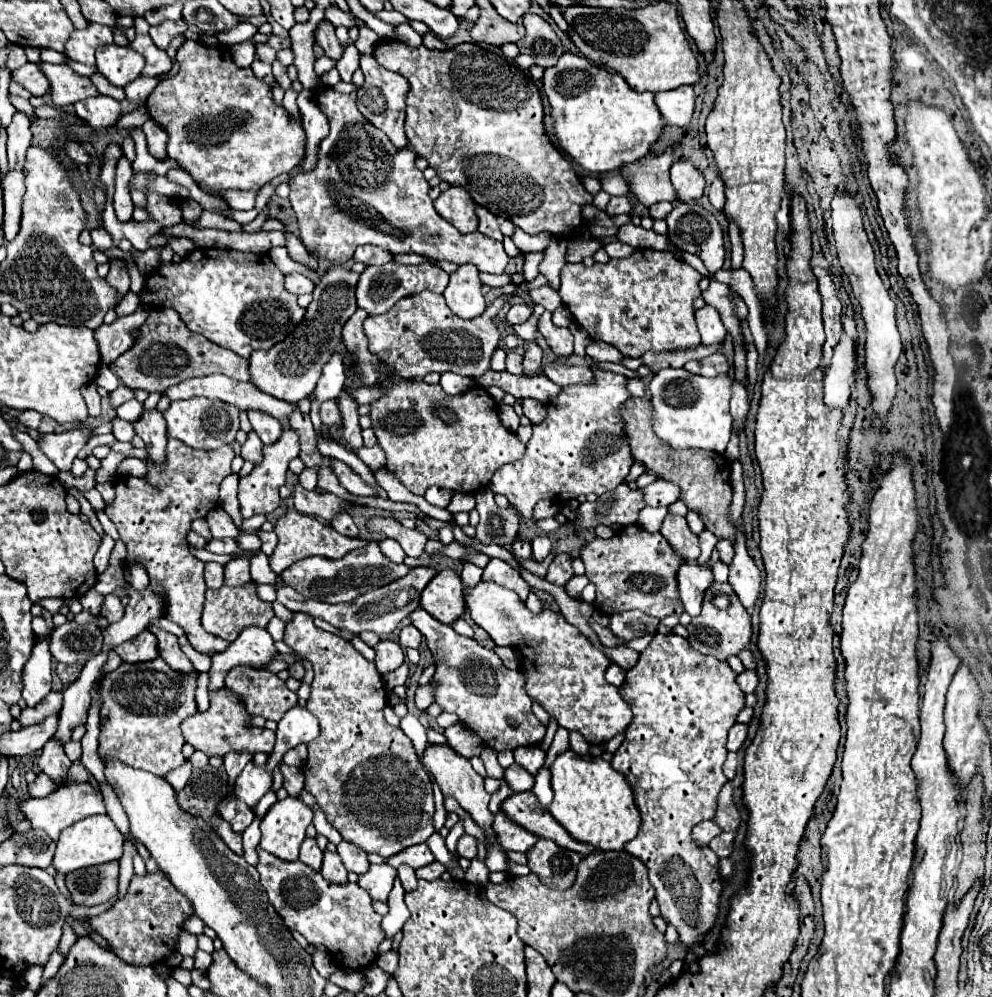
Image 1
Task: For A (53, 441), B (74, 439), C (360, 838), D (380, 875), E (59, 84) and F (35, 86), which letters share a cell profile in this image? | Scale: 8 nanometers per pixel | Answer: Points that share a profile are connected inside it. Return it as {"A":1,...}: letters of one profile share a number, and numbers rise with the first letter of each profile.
{"A":1,"B":1,"C":2,"D":3,"E":4,"F":5}

